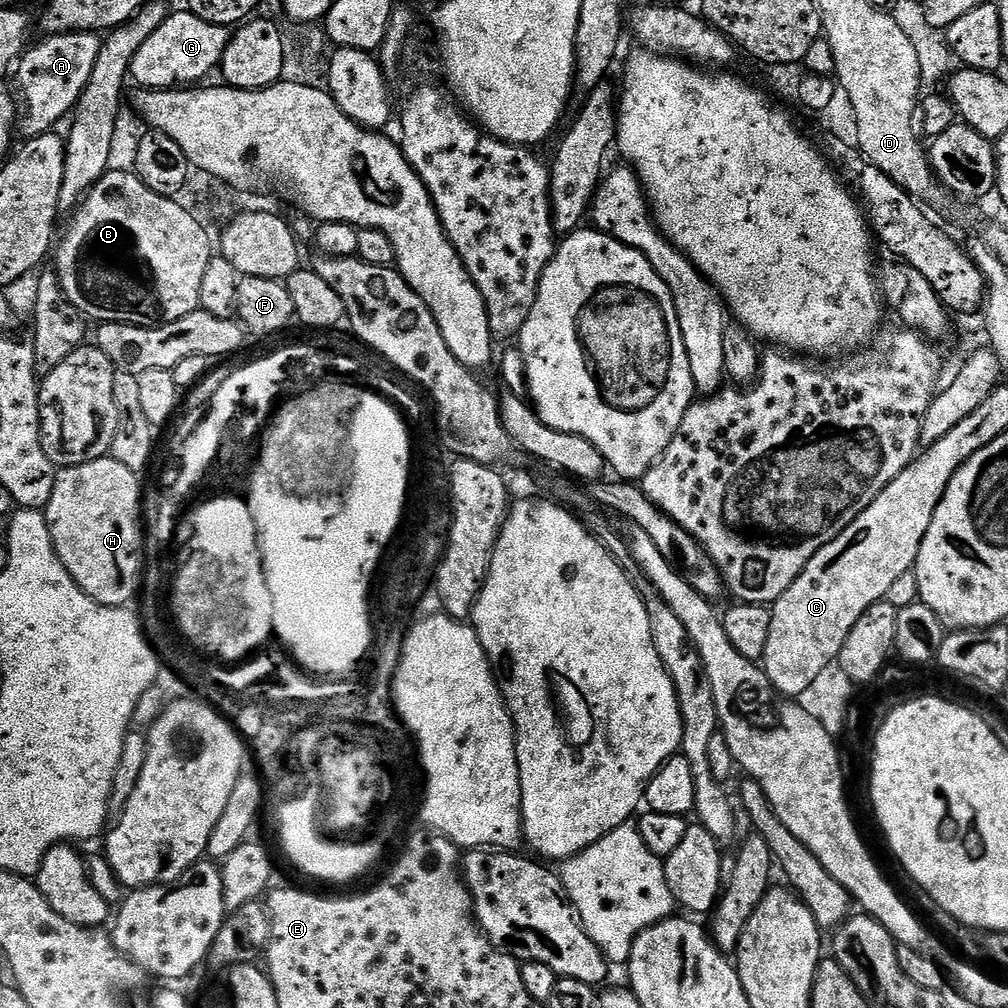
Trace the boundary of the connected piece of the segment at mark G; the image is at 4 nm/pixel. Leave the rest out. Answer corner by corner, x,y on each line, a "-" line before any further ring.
173,11
138,46
138,54
132,59
131,79
142,88
175,88
177,86
192,86
203,76
215,73
220,67
220,59
228,45
230,32
223,24
211,24
198,18
193,12

